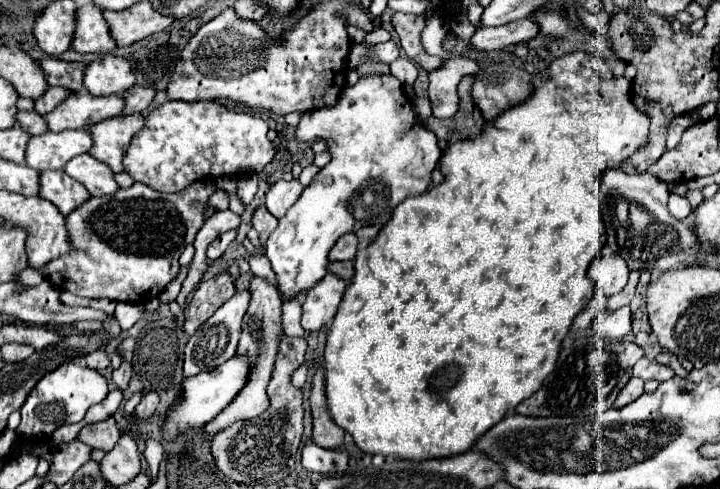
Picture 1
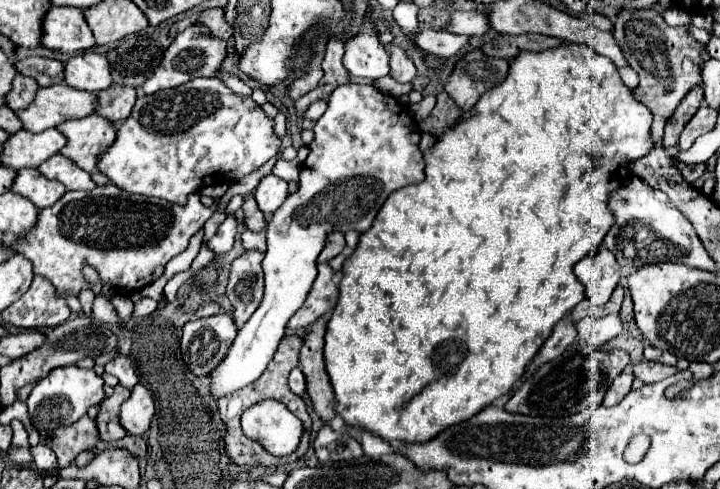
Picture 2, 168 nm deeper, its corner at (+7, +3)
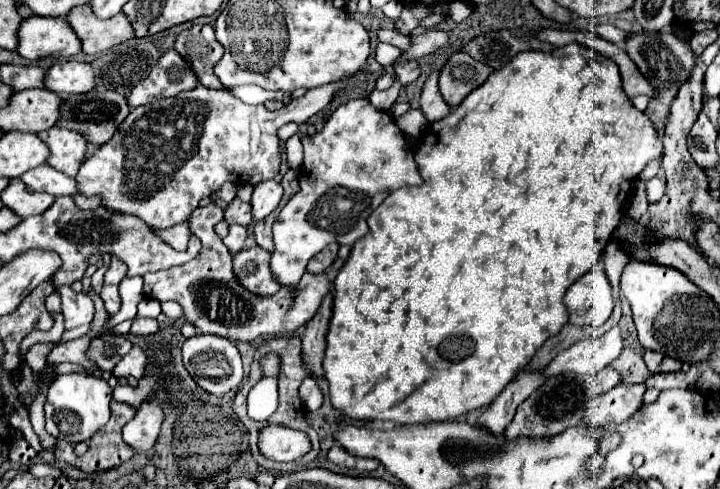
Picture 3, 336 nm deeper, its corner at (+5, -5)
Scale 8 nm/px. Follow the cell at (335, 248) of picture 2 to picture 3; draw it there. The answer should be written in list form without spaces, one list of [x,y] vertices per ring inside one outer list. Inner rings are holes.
[[[337,243],[327,245],[327,249],[323,249],[321,253],[317,253],[317,255],[309,261],[307,271],[311,271],[311,273],[323,273],[323,271],[335,261],[337,251],[339,251],[339,245],[337,245]]]

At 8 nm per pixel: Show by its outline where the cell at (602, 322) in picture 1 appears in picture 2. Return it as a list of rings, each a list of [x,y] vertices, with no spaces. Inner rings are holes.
[[[617,313],[613,315],[605,315],[601,319],[591,319],[591,317],[585,317],[583,321],[579,321],[577,325],[577,333],[583,341],[591,341],[591,345],[595,349],[599,349],[601,345],[605,345],[609,339],[617,337],[623,327],[621,327],[621,319]]]

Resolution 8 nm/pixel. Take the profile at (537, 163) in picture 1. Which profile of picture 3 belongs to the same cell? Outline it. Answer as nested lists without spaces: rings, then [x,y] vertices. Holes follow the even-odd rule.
[[[571,43],[567,47],[553,49],[551,53],[525,51],[503,69],[491,73],[489,81],[485,81],[481,89],[471,91],[471,95],[465,97],[453,113],[433,125],[431,135],[423,137],[419,149],[415,151],[423,185],[391,193],[379,209],[371,213],[367,219],[367,237],[353,245],[349,259],[333,281],[333,319],[327,333],[327,351],[323,361],[333,407],[345,411],[351,419],[381,419],[397,425],[417,425],[457,419],[473,409],[491,405],[517,371],[531,361],[537,349],[569,321],[567,307],[563,305],[565,291],[599,261],[603,247],[609,243],[611,233],[625,215],[627,201],[631,197],[629,191],[633,189],[639,173],[647,163],[661,157],[661,139],[647,115],[635,109],[625,95],[617,65],[587,47]]]

